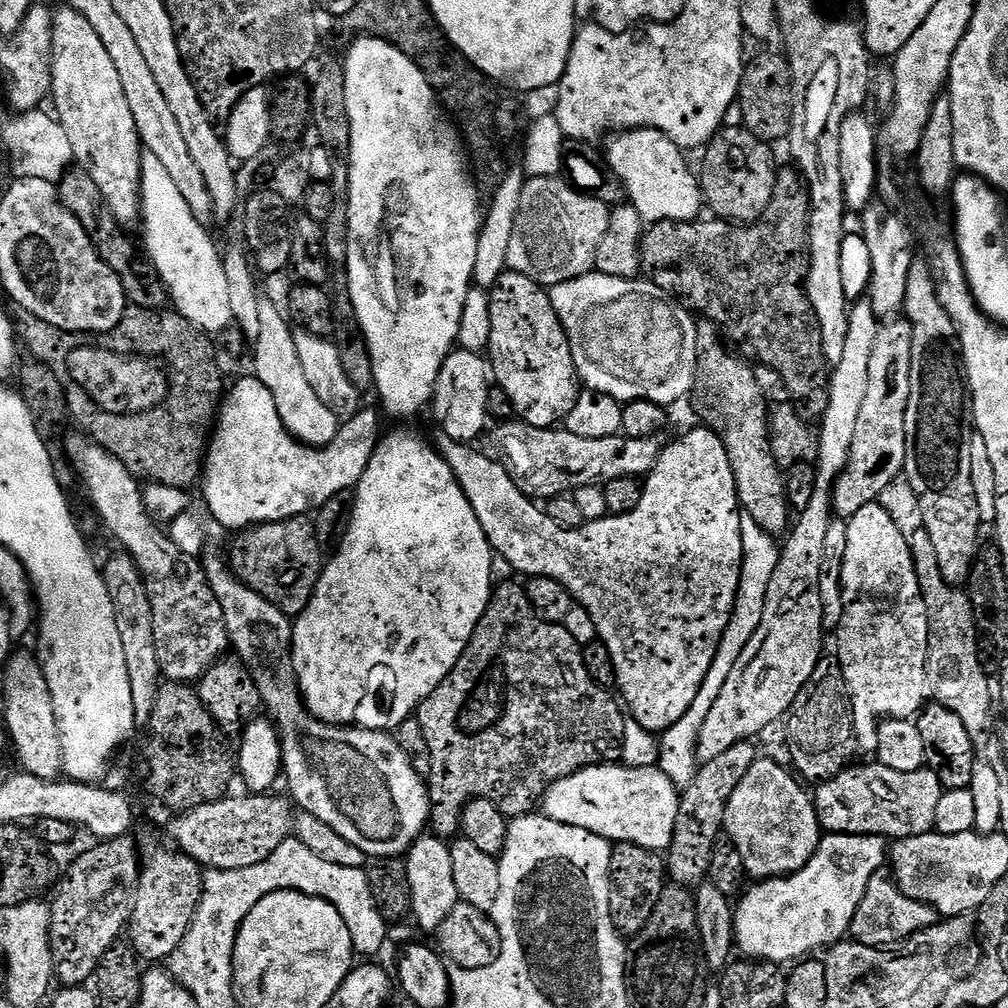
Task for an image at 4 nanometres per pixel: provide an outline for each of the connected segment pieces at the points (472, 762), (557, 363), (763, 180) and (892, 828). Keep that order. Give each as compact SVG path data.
M497 583L492 589L492 600L482 614L470 642L464 647L464 653L458 658L454 670L434 691L424 699L414 713L414 720L420 723L420 732L424 735L424 744L428 747L428 756L432 759L432 777L427 777L428 797L432 799L430 828L437 837L455 837L460 832L460 814L471 800L493 800L504 815L515 818L521 814L532 814L543 801L546 790L554 782L566 778L592 764L611 764L621 759L623 750L623 732L626 712L621 701L609 689L594 682L586 670L582 645L566 630L563 624L551 624L542 619L534 610L528 597L528 589L521 584Z
M506 270L498 278L495 288L490 292L490 342L487 351L490 355L490 368L495 383L512 399L516 407L515 415L524 423L539 428L550 428L567 421L574 402L582 391L576 375L576 363L572 357L572 347L566 330L548 297L549 289L543 284Z
M743 126L725 127L708 141L702 152L704 155L704 176L702 172L699 181L707 207L709 204L716 211L713 213L719 219L737 224L754 224L763 216L772 200L778 175L778 160L768 160L768 154L771 150L773 149L765 141L759 140L750 129Z
M872 762L869 768L849 766L837 776L823 781L820 788L814 792L816 817L825 833L845 832L851 836L882 836L889 841L905 840L911 836L921 836L933 831L934 809L942 791L940 779L931 770L921 770L914 773L899 773L877 762Z

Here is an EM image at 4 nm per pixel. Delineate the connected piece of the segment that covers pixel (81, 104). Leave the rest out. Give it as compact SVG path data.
M67 6L56 8L53 18L52 44L52 102L54 115L60 121L62 130L66 130L66 138L70 138L70 150L73 161L94 178L94 186L102 191L102 198L108 203L113 218L128 226L141 219L140 214L140 158L142 145L140 135L134 126L134 114L130 114L130 106L126 102L126 94L122 90L122 82L118 79L118 69L110 54L106 54L106 46L102 46L98 34L90 27L90 22L82 18L74 9Z

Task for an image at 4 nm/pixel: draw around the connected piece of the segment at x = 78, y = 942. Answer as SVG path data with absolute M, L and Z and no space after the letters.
M127 836L93 843L92 848L84 851L73 862L69 874L65 877L63 875L57 885L58 892L50 902L50 942L53 973L63 987L85 985L95 975L106 950L117 943L125 929L131 901L126 899L126 896L124 900L124 891L130 892L135 889L140 869L138 846L136 848L132 839L133 837Z

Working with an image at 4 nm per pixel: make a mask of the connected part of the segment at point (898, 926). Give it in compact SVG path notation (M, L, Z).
M877 874L872 877L854 914L850 936L857 944L865 944L871 948L896 946L908 940L915 932L926 930L931 924L937 923L938 913L935 908L922 903L921 900L910 898L896 885L895 879L885 876Z

